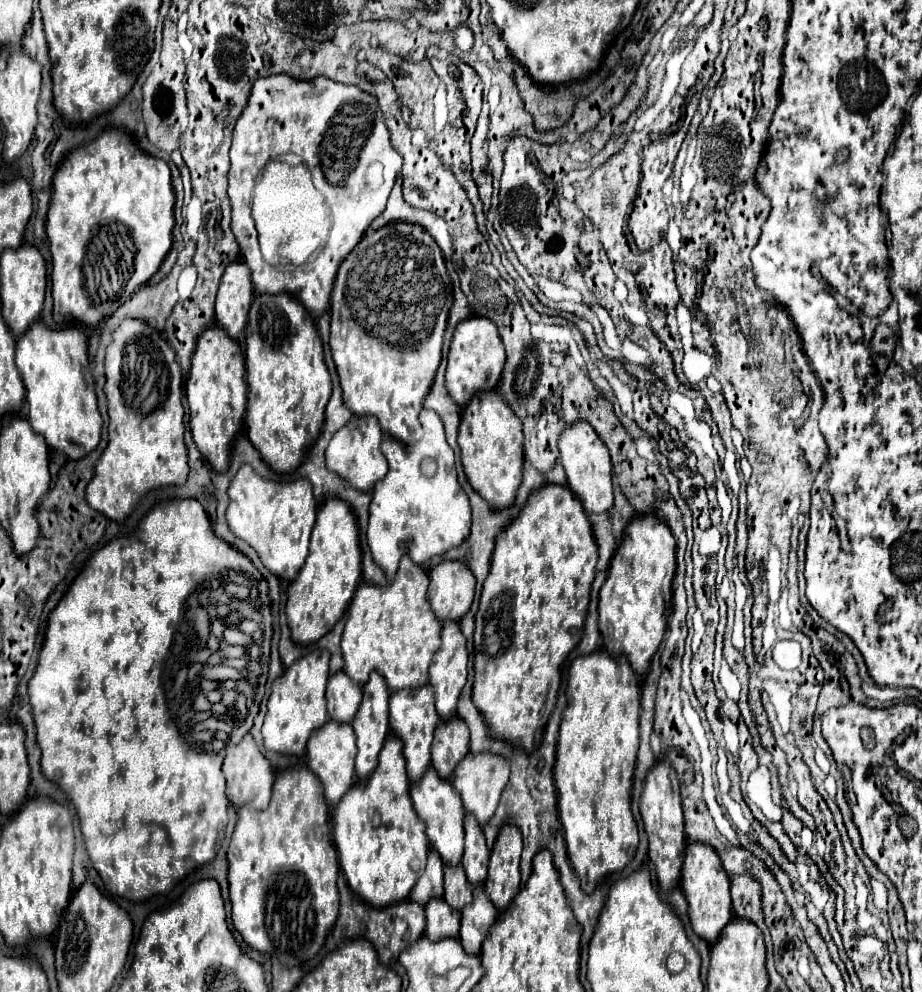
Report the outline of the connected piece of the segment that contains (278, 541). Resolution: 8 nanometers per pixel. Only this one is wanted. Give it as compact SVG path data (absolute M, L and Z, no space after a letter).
M241 466L237 476L231 482L229 488L229 508L227 508L227 522L231 532L251 544L255 552L259 552L259 558L263 560L263 566L269 568L271 574L283 578L283 580L295 580L299 574L305 558L307 558L307 546L309 546L309 536L317 518L317 500L311 492L311 484L307 484L305 478L289 482L289 484L275 484L271 480L261 478L251 466Z

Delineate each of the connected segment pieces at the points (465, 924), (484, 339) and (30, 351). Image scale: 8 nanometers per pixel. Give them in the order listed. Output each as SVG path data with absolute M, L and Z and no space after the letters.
M475 888L471 906L465 906L461 912L461 944L465 952L479 954L483 940L487 938L489 928L497 920L497 908L491 904L487 894L481 888Z
M471 316L471 320L463 320L463 324L459 324L459 328L455 328L453 332L447 374L445 374L447 394L455 400L455 404L463 408L471 402L475 394L495 390L503 366L505 366L505 348L495 324L487 318Z
M35 322L17 340L15 364L27 388L29 424L45 436L49 448L63 452L71 460L81 460L95 450L101 440L103 418L97 408L85 334L79 328L49 330L43 322Z

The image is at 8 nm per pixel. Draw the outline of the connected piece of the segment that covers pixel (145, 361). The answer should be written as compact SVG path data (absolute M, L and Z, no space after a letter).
M127 318L113 332L105 358L105 394L109 408L109 444L87 486L93 510L123 522L139 500L155 488L181 486L187 480L187 448L183 442L183 378L175 352L153 326Z

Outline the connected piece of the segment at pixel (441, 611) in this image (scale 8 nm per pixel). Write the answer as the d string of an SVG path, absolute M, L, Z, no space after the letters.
M445 560L431 570L427 598L441 622L459 622L471 608L475 598L475 576L459 560Z

